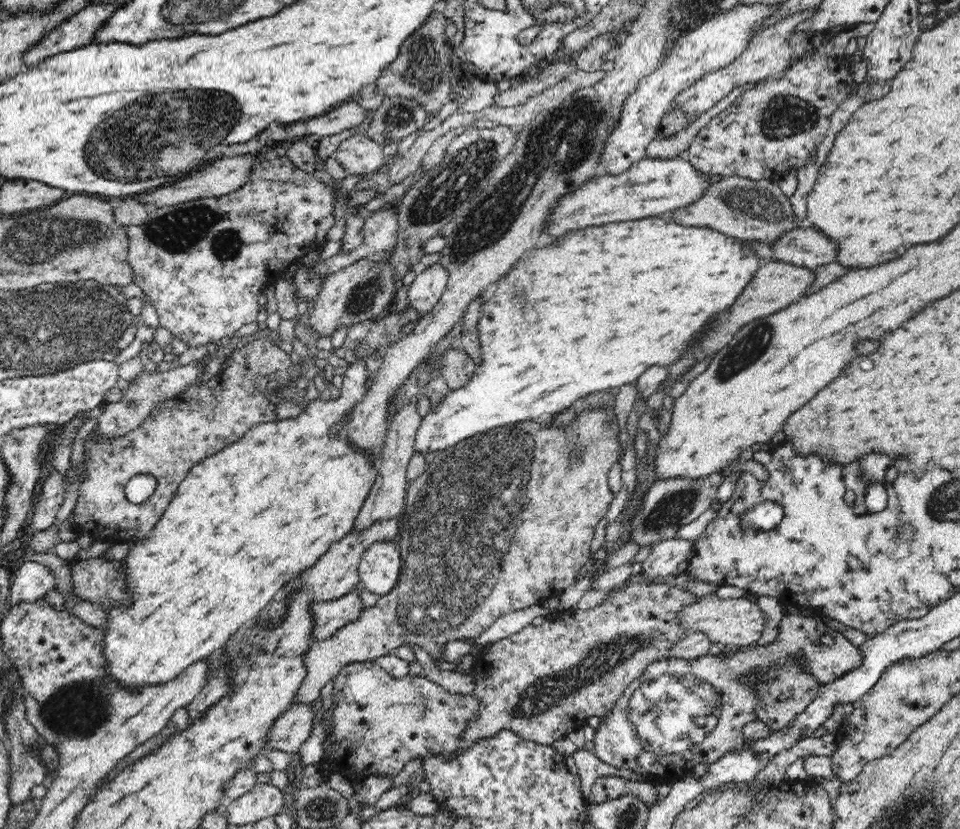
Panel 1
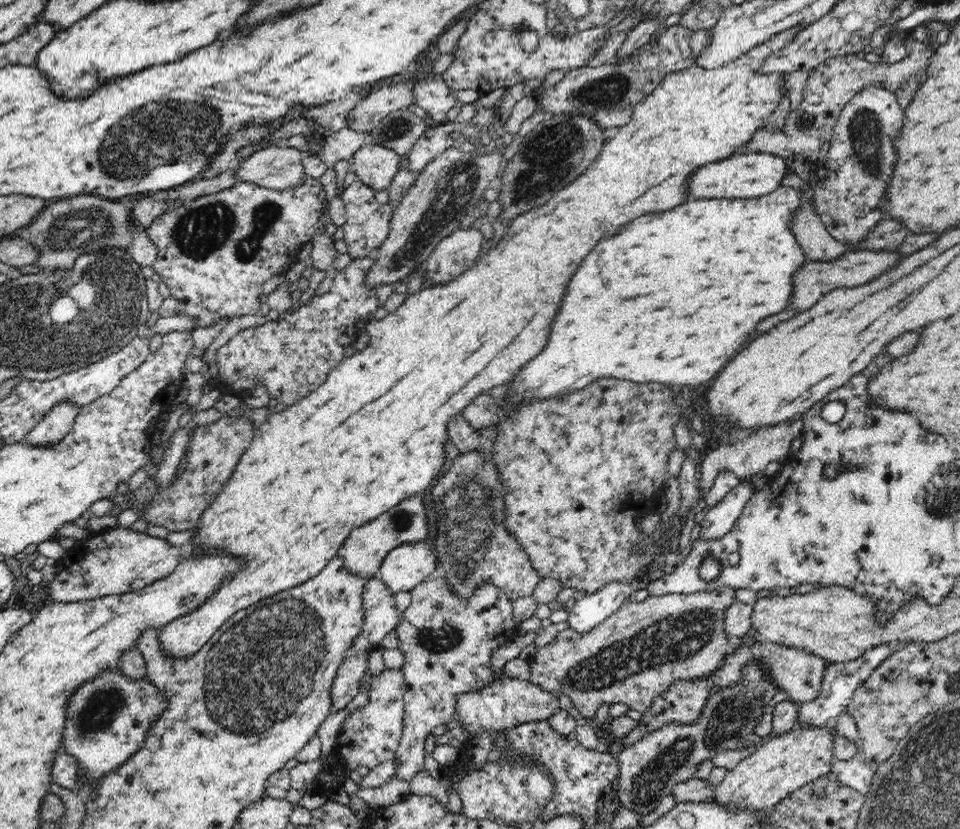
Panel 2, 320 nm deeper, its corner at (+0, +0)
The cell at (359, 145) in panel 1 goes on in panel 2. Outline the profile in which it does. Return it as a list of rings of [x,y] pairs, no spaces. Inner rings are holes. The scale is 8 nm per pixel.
[[[370,141],[354,154],[353,172],[358,182],[374,192],[387,190],[404,160],[396,152]]]

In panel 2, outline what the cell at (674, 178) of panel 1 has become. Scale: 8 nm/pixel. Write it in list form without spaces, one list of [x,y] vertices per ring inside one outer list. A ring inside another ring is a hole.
[[[738,153],[732,158],[708,163],[698,168],[690,180],[690,198],[756,198],[774,192],[783,184],[790,168],[786,159],[771,153]]]

